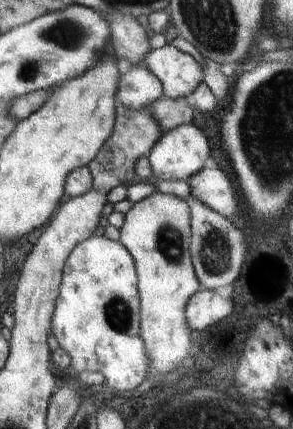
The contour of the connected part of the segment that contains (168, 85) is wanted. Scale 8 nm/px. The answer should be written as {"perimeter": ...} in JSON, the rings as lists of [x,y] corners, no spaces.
{"perimeter":[[[166,44],[161,49],[153,49],[143,60],[150,73],[163,85],[163,92],[167,98],[189,98],[197,88],[205,81],[205,69],[199,65],[191,55],[175,49]]]}

